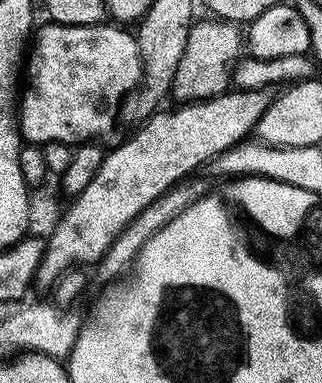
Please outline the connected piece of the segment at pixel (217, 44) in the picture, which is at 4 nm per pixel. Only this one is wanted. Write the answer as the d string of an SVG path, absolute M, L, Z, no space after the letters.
M204 16L204 19L193 21L190 28L190 36L186 36L186 49L182 51L182 60L178 60L178 72L174 72L172 81L173 99L177 103L202 102L205 98L216 98L219 94L225 93L232 82L232 71L241 57L242 51L242 30L235 22L225 22L223 18L215 16Z

